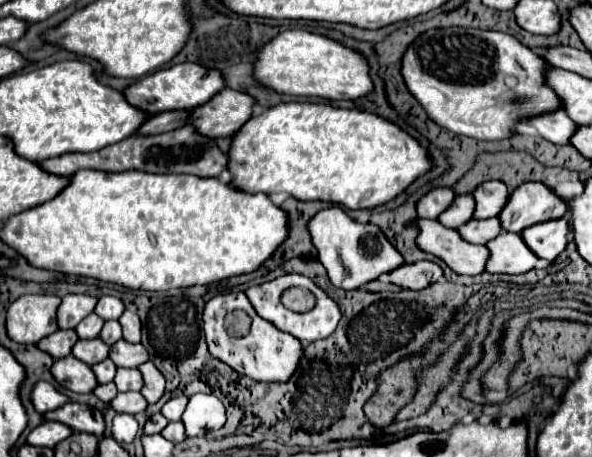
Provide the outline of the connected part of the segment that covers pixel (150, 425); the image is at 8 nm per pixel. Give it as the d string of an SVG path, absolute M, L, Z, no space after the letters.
M157 412L157 414L153 414L153 416L147 420L143 432L145 432L145 434L159 434L165 426L167 426L167 418L163 418L163 414Z

